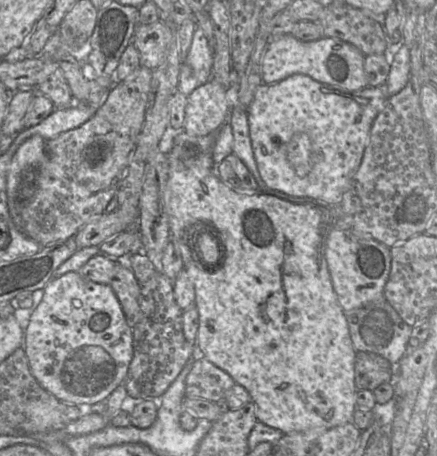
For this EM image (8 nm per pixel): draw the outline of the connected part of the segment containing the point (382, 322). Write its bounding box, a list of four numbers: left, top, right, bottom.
[345,297,413,365]

